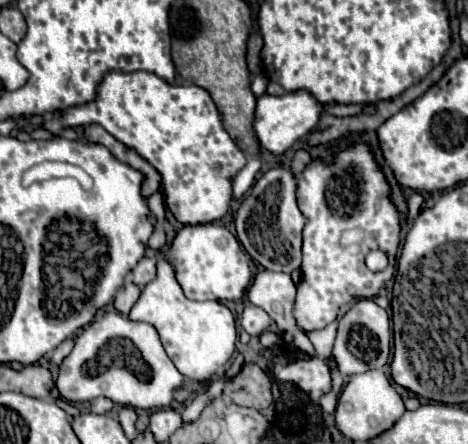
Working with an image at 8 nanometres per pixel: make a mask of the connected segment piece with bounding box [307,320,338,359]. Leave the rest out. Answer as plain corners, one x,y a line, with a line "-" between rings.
336,320
334,323
331,323
320,331
316,330
307,333
317,355
320,355
322,359
329,359
332,353
337,327
338,322

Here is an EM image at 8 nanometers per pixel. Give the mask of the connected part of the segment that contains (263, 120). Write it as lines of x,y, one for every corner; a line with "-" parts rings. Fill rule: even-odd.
306,89
290,91
290,93
284,93
280,97
264,93
258,99
260,101
258,101
256,113
254,113
254,131
256,131
256,137
258,137
260,145
264,149
272,151
274,155
284,153
298,139
306,137
318,125
322,113
324,113
324,105
310,91
306,91

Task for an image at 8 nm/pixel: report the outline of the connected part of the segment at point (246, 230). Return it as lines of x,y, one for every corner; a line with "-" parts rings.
288,165
266,171
252,185
250,193
244,197
234,217
238,241
248,251
248,255
264,269
282,273
292,273
300,269
304,223
306,219
296,205
296,179
292,177

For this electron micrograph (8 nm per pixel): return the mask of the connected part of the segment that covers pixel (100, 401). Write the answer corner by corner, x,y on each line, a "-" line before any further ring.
98,397
98,399
90,401
90,411
92,413
108,413
112,407
114,407
114,403
106,397

